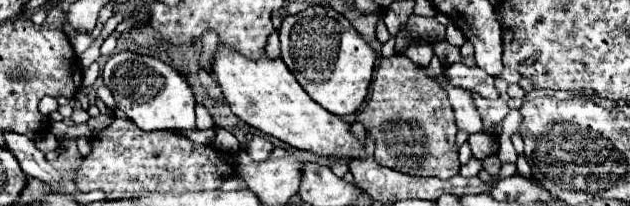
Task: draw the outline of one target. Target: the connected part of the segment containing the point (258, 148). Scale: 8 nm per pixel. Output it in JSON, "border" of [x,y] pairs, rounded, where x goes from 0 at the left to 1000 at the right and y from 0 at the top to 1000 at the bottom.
{"border":[[[402,665],[395,714],[392,714],[392,743],[395,743],[395,762],[402,782],[421,782],[421,772],[427,772],[430,733],[433,733],[433,694],[427,675],[417,675],[417,665]]]}

